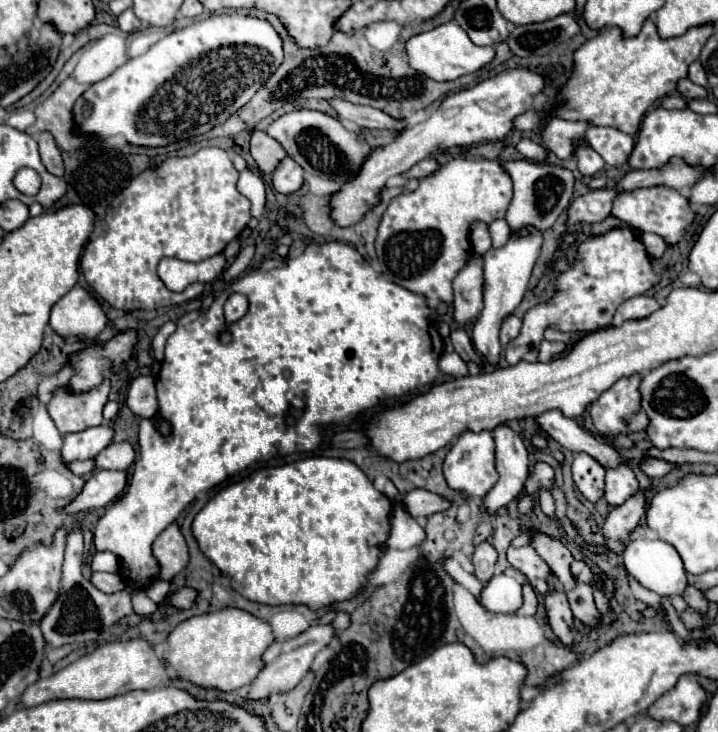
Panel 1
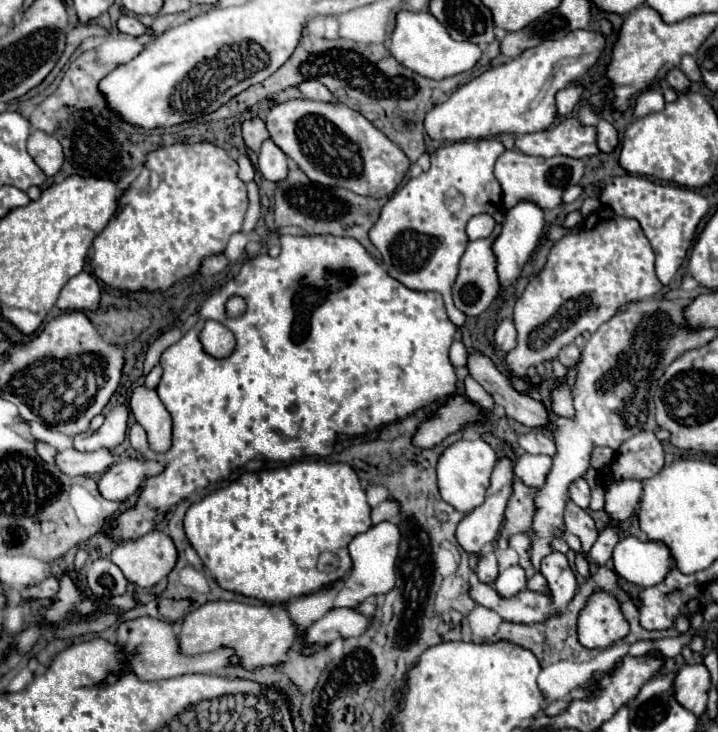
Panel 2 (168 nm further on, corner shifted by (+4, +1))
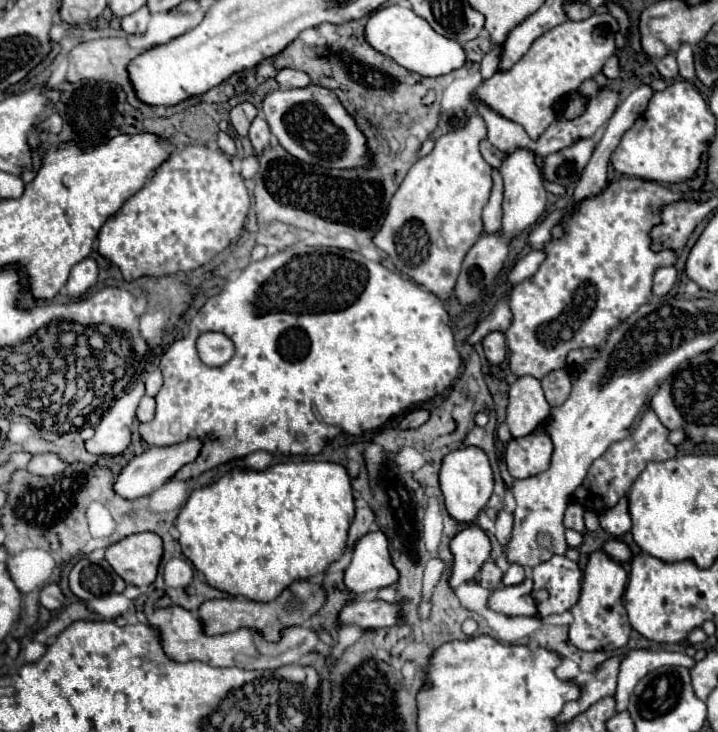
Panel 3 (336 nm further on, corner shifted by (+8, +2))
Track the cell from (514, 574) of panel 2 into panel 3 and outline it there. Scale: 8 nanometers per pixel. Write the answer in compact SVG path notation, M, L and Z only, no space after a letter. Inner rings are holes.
M513 563L513 565L509 567L509 571L505 573L505 577L503 577L503 585L519 585L523 579L525 579L525 571L523 571L523 567Z

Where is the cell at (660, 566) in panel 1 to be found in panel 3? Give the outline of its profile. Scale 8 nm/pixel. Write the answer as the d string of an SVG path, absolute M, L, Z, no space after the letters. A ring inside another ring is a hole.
M609 539L609 541L605 541L603 551L605 551L607 555L611 555L613 559L621 561L621 563L625 563L625 561L631 559L631 551L629 551L629 547L627 547L623 541L619 541L619 539Z

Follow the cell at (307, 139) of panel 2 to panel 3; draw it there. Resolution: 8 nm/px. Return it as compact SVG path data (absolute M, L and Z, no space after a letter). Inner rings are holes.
M311 83L307 87L271 91L263 99L263 115L271 127L271 133L277 137L279 145L285 147L285 151L289 151L293 157L297 157L305 163L321 163L323 167L361 167L361 163L369 163L371 153L365 147L365 135L361 135L361 131L357 131L353 117L343 109L343 105L333 95L333 91L329 91L321 85Z

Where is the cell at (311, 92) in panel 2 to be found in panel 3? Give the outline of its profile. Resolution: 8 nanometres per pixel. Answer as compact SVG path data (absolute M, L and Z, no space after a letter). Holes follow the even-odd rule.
M279 69L277 75L275 75L275 81L279 83L279 87L287 89L287 87L305 87L311 83L309 75L305 75L303 71L297 71L297 69Z

